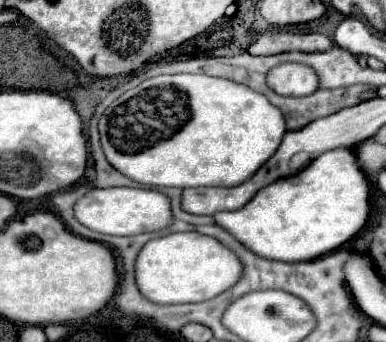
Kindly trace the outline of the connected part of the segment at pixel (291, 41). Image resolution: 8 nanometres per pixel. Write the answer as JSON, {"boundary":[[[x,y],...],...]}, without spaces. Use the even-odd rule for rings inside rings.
{"boundary":[[[267,30],[259,36],[255,44],[249,46],[249,52],[257,56],[267,56],[289,50],[329,50],[329,46],[333,46],[333,42],[323,34],[293,34],[285,30]]]}

